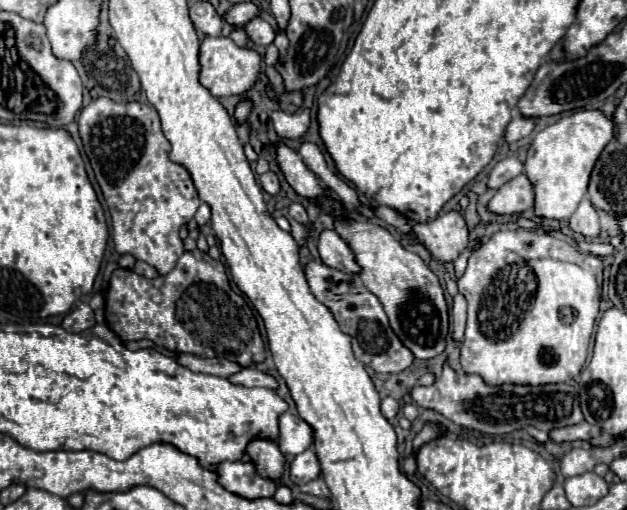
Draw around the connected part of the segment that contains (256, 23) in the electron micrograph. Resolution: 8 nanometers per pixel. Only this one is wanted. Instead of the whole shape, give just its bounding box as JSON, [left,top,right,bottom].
[244,16,276,46]

